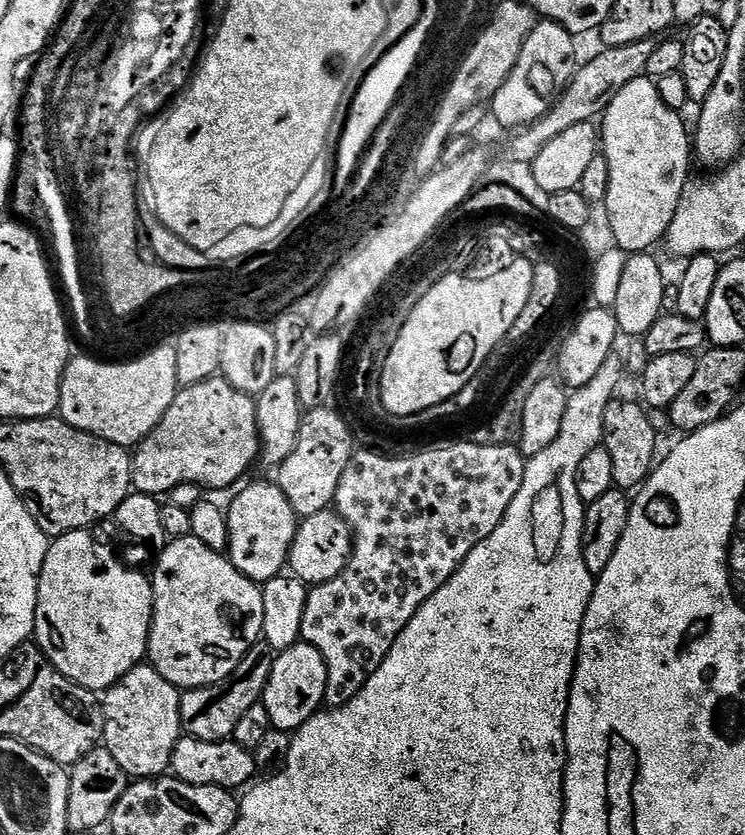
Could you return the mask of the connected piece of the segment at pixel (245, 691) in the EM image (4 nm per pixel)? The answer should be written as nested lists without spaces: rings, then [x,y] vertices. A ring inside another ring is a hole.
[[[258,643],[238,662],[236,669],[227,678],[205,688],[187,689],[180,697],[180,726],[187,735],[202,742],[218,742],[232,737],[239,720],[246,715],[250,706],[261,703],[270,670],[274,666],[277,653],[270,645]]]

